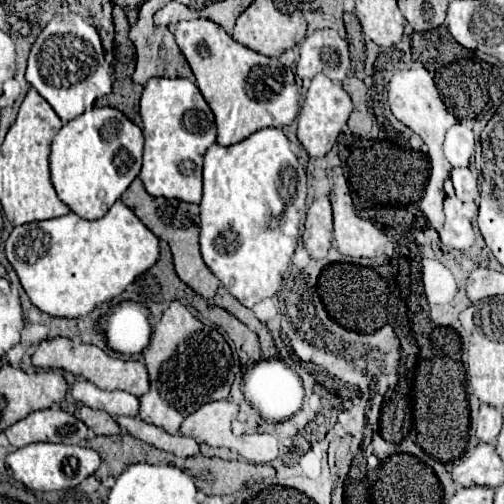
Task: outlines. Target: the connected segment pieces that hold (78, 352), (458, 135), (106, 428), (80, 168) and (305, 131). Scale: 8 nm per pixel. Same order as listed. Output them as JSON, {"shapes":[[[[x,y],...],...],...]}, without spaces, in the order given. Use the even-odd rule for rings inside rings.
{"shapes":[[[[57,337],[57,339],[47,339],[41,341],[41,345],[37,347],[37,351],[33,353],[33,365],[41,367],[41,369],[63,369],[73,373],[75,377],[83,377],[91,383],[95,383],[99,389],[107,389],[107,391],[127,391],[135,397],[141,397],[149,391],[149,379],[147,379],[147,369],[141,361],[121,361],[115,359],[111,355],[107,355],[105,351],[101,351],[95,345],[85,345],[79,341],[71,341],[65,337]]],[[[457,123],[453,125],[447,135],[445,135],[445,157],[447,161],[453,165],[453,167],[467,167],[471,157],[473,157],[473,151],[475,151],[475,139],[473,139],[473,129],[463,125],[463,123]]],[[[79,405],[75,409],[75,417],[79,417],[95,435],[117,435],[119,433],[119,425],[105,411],[97,411],[97,409]]],[[[113,107],[91,109],[65,123],[51,144],[51,183],[59,199],[83,219],[99,219],[139,175],[143,133]]],[[[317,75],[311,81],[303,107],[299,111],[299,121],[297,121],[297,139],[301,141],[303,149],[307,151],[307,155],[311,159],[321,159],[331,151],[331,147],[335,145],[343,127],[347,125],[351,109],[353,109],[351,99],[339,83],[333,83],[325,75]]]]}

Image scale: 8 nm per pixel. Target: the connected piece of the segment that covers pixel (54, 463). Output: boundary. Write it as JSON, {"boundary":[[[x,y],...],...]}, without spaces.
{"boundary":[[[31,443],[7,455],[5,465],[11,471],[11,477],[23,483],[31,491],[57,491],[77,487],[85,477],[93,475],[101,459],[93,449],[79,445],[55,445],[55,443]]]}

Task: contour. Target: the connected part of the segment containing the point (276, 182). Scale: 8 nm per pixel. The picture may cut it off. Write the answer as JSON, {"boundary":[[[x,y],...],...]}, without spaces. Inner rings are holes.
{"boundary":[[[261,129],[237,145],[211,145],[203,163],[203,199],[201,207],[201,257],[221,285],[245,307],[273,297],[289,267],[297,247],[301,225],[305,223],[305,169],[289,149],[281,129]]]}

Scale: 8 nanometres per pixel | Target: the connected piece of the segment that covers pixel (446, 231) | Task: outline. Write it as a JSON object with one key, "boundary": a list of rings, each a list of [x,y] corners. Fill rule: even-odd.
{"boundary":[[[447,197],[445,201],[445,225],[441,229],[441,241],[453,249],[469,249],[475,243],[475,231],[471,221],[461,213],[461,203]]]}

